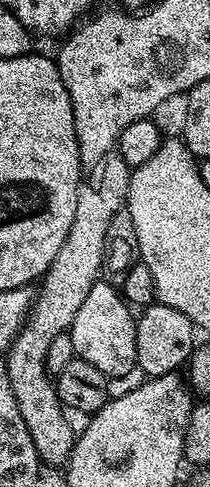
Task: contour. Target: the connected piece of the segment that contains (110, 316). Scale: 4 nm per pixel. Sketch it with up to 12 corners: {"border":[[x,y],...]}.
{"border":[[98,279],[68,333],[116,379],[137,369],[134,310]]}

